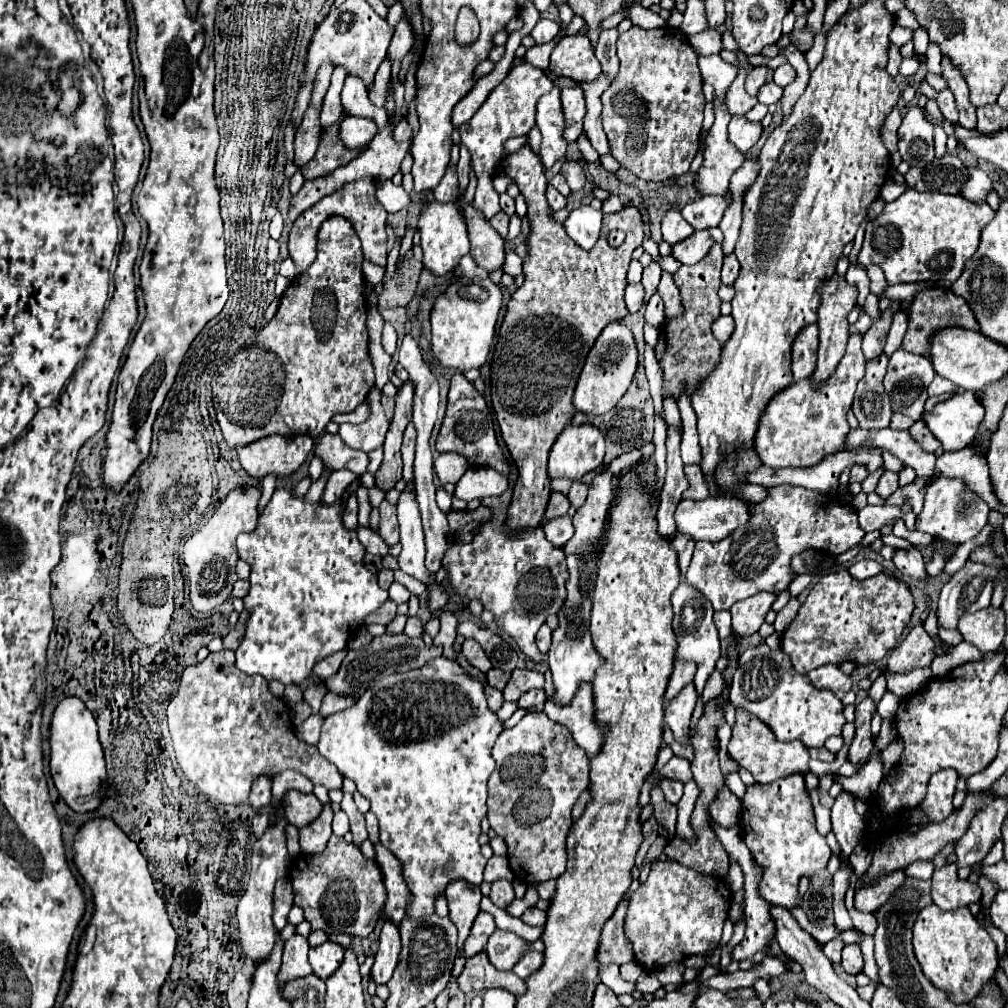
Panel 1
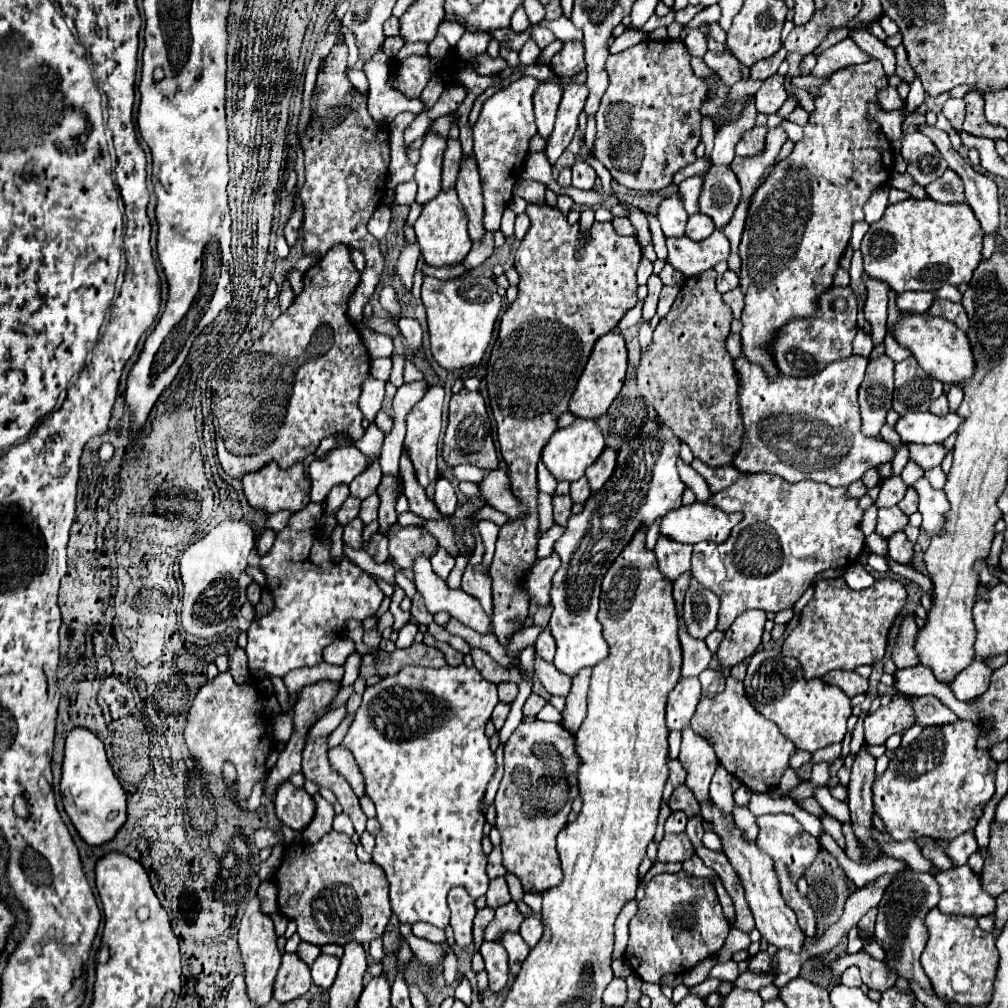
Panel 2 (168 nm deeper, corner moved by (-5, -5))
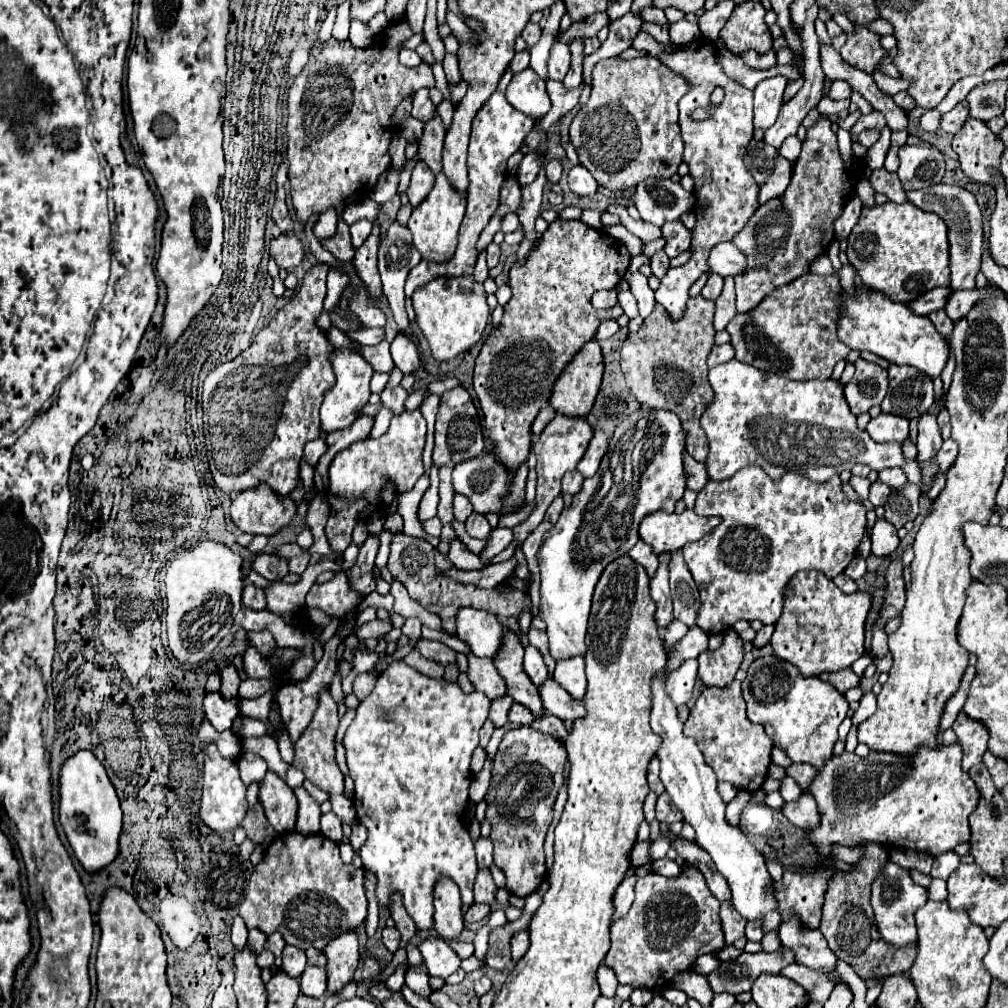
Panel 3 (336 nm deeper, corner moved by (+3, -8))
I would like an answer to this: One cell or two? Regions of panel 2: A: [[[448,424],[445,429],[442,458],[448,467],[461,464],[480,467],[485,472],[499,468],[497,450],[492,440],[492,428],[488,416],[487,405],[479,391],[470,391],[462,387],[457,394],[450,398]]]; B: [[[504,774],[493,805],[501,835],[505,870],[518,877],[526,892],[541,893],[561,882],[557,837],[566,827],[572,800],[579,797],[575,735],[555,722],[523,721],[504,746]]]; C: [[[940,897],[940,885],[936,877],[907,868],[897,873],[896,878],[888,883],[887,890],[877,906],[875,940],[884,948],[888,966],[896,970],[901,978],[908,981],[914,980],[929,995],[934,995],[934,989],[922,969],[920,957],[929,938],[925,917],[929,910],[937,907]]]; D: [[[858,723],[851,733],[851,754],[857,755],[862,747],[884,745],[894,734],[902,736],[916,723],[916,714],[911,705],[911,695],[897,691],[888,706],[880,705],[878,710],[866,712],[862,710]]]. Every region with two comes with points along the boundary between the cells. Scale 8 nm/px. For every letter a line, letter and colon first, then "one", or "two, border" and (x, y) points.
A: one
B: one
C: one
D: two, border (869, 712), (862, 722), (864, 745)

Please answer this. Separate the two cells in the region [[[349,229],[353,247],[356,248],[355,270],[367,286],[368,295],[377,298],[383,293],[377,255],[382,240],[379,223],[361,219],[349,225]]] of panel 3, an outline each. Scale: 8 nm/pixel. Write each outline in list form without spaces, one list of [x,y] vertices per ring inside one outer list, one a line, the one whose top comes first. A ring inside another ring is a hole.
[[[361,219],[360,221],[353,223],[353,225],[349,225],[350,236],[354,248],[362,246],[363,241],[366,241],[373,227],[373,221],[368,221],[366,219]]]
[[[377,221],[373,223],[374,227],[366,241],[356,248],[353,264],[357,274],[367,286],[368,295],[377,298],[383,293],[377,255],[382,238],[379,223]]]

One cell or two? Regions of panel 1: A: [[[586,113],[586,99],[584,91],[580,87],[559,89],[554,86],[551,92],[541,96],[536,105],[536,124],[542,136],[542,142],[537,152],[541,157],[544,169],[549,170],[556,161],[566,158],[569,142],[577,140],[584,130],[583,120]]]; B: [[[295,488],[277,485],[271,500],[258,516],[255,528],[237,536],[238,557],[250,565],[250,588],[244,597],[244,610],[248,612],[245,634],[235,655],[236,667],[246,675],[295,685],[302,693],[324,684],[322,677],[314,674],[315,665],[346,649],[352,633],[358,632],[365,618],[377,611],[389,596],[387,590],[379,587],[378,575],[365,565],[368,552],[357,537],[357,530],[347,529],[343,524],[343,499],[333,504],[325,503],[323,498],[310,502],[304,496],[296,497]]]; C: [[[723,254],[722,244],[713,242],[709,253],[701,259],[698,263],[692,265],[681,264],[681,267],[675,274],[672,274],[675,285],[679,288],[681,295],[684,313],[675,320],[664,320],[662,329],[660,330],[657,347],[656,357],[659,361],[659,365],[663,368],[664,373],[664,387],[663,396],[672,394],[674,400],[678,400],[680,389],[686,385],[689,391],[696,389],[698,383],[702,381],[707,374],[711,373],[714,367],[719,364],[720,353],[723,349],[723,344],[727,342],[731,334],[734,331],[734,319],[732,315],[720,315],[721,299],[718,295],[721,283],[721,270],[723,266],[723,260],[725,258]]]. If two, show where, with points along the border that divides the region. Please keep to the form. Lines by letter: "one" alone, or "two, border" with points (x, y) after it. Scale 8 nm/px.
A: two, border (560, 89), (559, 96), (564, 112), (565, 137), (568, 142)
B: one
C: two, border (720, 315), (711, 324), (711, 332), (722, 344)

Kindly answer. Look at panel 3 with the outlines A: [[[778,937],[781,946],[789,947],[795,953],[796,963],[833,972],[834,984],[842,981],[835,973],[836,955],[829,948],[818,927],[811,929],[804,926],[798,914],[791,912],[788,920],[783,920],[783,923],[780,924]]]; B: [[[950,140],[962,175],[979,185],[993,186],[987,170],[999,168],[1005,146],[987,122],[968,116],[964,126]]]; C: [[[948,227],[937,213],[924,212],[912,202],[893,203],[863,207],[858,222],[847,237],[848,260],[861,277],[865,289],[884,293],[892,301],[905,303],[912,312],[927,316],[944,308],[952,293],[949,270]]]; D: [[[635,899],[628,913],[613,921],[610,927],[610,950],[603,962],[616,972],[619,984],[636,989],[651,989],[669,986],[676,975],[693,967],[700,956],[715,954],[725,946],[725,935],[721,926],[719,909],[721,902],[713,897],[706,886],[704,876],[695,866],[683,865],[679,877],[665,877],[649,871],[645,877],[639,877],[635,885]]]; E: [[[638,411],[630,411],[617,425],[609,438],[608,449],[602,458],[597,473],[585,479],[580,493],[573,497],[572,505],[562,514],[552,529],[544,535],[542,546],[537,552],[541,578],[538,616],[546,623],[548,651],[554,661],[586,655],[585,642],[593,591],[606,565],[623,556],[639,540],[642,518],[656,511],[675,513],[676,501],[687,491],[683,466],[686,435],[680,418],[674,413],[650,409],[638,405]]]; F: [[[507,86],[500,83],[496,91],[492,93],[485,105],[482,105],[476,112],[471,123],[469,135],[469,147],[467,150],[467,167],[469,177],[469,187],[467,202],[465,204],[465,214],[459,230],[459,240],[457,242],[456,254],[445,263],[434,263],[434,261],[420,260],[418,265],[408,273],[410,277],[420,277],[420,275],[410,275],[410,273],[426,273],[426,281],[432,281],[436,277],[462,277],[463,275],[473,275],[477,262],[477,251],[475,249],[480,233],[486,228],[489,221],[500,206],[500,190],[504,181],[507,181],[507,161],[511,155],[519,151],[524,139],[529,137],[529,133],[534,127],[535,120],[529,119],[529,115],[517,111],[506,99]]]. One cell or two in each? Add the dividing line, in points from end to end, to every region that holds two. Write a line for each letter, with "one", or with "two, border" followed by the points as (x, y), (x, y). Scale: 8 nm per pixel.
A: one
B: one
C: two, border (950, 287), (935, 286), (906, 303)
D: one
E: one
F: one

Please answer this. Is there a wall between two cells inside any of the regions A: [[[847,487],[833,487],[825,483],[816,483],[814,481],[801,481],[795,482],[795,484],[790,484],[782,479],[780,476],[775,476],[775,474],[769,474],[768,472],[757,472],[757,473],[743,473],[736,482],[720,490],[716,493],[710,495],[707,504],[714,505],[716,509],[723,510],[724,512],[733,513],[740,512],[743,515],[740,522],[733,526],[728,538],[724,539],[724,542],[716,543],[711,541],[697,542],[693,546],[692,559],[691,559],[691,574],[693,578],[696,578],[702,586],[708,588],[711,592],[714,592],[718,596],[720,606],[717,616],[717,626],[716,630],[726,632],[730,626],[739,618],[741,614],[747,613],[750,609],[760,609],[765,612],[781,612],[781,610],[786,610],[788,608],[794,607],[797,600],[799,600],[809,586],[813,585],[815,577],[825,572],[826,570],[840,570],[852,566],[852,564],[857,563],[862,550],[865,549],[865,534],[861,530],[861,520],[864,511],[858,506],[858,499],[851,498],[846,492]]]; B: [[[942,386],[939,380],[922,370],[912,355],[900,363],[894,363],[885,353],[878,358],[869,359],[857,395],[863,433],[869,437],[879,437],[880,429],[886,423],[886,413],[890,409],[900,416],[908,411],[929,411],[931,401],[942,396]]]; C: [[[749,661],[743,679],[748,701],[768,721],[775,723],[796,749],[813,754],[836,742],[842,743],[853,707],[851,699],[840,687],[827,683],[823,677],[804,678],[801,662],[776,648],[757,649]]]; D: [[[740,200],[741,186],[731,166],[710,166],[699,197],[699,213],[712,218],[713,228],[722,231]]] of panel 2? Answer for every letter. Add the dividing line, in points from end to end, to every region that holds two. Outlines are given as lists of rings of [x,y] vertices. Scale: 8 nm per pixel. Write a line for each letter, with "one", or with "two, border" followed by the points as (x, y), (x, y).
A: one
B: two, border (895, 363), (891, 400), (892, 408)
C: one
D: one

